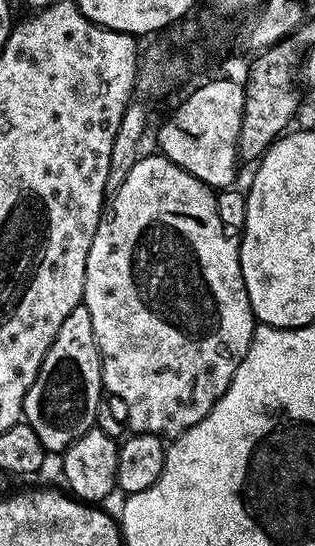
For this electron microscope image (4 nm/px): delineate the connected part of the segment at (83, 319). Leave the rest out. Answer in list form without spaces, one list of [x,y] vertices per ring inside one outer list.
[[[81,303],[62,319],[62,327],[58,327],[58,335],[54,335],[54,343],[50,343],[50,351],[46,351],[38,375],[26,391],[22,417],[34,427],[45,451],[60,455],[95,426],[101,396],[100,348],[94,339],[90,311]]]

